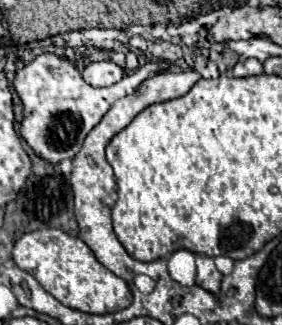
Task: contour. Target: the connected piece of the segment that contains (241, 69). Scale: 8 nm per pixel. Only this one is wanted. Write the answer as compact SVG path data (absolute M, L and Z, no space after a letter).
M256 58L244 60L244 62L236 64L234 70L232 70L234 76L258 76L258 74L262 74L262 72L264 72L264 70L262 70L262 62L258 62Z

